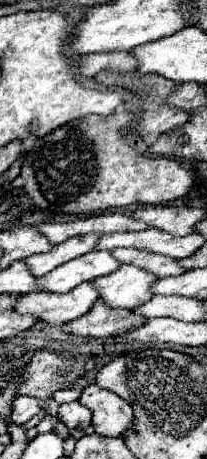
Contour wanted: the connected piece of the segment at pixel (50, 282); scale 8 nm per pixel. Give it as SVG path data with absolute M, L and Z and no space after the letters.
M94 250L42 276L40 286L46 292L70 292L82 282L92 282L94 278L112 274L118 266L118 260L108 250Z

